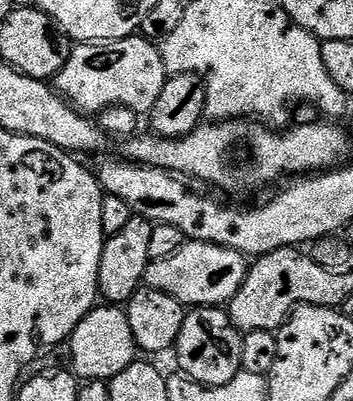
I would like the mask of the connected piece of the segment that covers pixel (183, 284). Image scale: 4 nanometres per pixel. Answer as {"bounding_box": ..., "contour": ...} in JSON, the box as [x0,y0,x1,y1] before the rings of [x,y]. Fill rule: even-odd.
{"bounding_box":[143,240,248,306],"contour":[[[187,240],[177,254],[150,261],[143,275],[143,284],[169,294],[184,306],[223,306],[235,297],[237,290],[241,290],[248,267],[248,257],[242,252],[200,240]]]}

